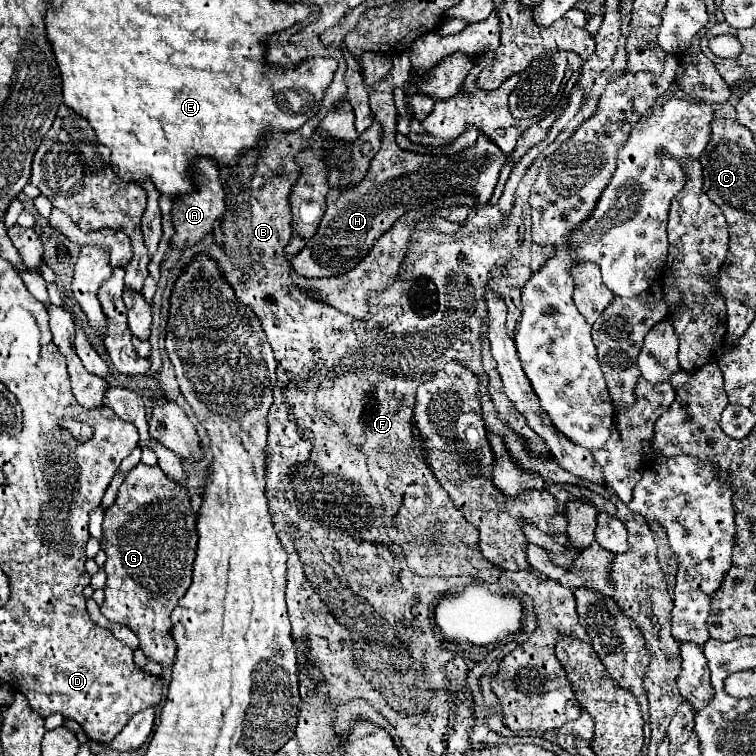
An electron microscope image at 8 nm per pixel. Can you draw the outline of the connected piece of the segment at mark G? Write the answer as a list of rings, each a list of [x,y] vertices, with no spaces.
[[[134,467],[118,497],[104,517],[106,537],[106,565],[108,575],[104,593],[106,601],[100,607],[108,621],[130,627],[138,639],[144,655],[162,667],[172,665],[176,643],[168,635],[172,623],[170,613],[178,599],[186,593],[192,579],[192,563],[198,545],[196,517],[190,507],[188,491],[170,481],[160,467]]]

